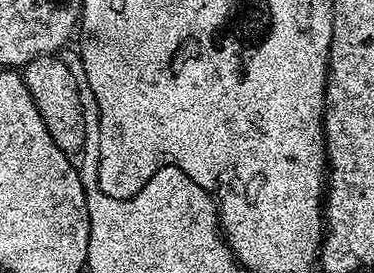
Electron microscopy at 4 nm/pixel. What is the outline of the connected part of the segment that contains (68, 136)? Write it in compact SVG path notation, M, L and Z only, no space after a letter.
M57 54L35 58L24 65L23 75L27 90L31 90L31 98L39 110L39 118L43 118L43 126L47 126L47 134L51 134L51 142L55 142L59 150L63 150L73 158L80 153L85 141L85 108L83 103L81 104L82 85L79 83L78 73L76 71L73 73L60 60L61 58Z

